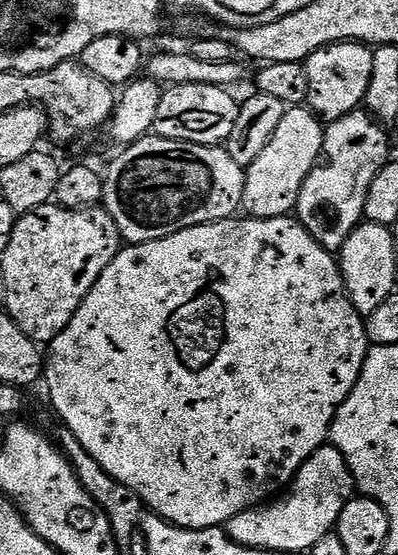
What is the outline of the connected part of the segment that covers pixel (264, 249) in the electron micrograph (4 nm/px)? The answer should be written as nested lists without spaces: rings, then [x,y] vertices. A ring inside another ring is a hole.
[[[231,217],[221,219],[219,223],[205,223],[196,225],[192,229],[184,229],[180,233],[172,233],[168,237],[160,237],[156,241],[147,243],[136,243],[126,245],[118,252],[118,256],[110,262],[108,269],[100,273],[96,285],[84,297],[80,309],[68,321],[68,325],[55,337],[48,345],[48,354],[44,359],[44,384],[50,390],[50,403],[54,406],[56,414],[62,418],[61,422],[84,445],[84,449],[101,465],[120,485],[124,485],[132,493],[141,497],[150,510],[155,511],[158,516],[165,519],[167,523],[173,523],[175,527],[186,527],[189,531],[199,531],[209,527],[222,527],[230,522],[232,517],[244,513],[249,507],[257,507],[263,501],[269,500],[273,491],[281,492],[293,480],[294,474],[298,472],[330,438],[330,427],[334,424],[336,413],[340,405],[352,393],[356,381],[362,372],[362,366],[366,360],[366,352],[370,350],[372,344],[366,335],[366,321],[360,312],[352,305],[352,301],[346,295],[346,286],[342,280],[342,268],[339,260],[331,252],[325,251],[316,240],[304,229],[302,224],[294,217],[283,217],[280,219],[251,219],[249,217]]]

